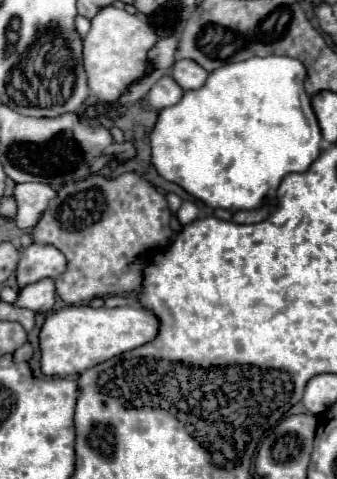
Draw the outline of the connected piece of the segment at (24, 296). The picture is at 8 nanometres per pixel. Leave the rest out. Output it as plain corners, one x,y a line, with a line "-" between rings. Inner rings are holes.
42,279
38,283
32,283
24,287
18,293
18,307
26,307
38,313
46,313
54,307
56,301
56,289
54,289
54,279

